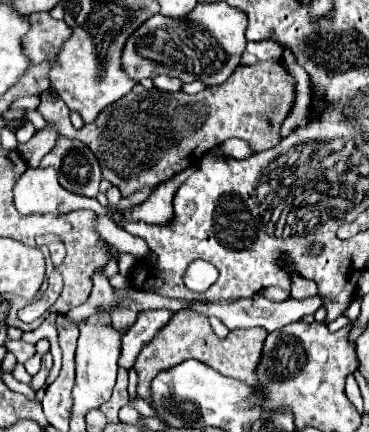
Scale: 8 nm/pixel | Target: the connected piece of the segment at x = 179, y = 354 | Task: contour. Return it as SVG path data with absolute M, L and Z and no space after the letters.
M194 310L176 312L170 318L170 322L158 330L154 340L150 340L148 344L142 346L142 350L136 358L134 370L138 374L138 396L144 398L146 402L150 402L150 398L152 398L150 382L154 380L154 376L160 374L162 370L168 370L168 368L184 362L184 360L190 360L190 358L218 370L220 374L238 378L238 380L246 382L248 386L256 386L258 378L254 372L262 358L264 340L266 340L266 332L262 328L244 328L244 330L236 328L236 330L230 330L230 334L224 340L220 340L212 332L206 316L202 316Z

